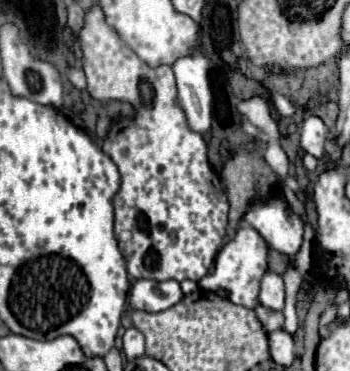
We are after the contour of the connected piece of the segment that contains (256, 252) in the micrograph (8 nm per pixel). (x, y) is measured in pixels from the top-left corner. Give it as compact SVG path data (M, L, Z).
M249 224L241 226L235 236L223 246L223 250L217 254L215 260L215 268L211 274L207 274L199 286L205 290L217 290L223 288L229 294L229 300L233 304L245 306L245 308L255 308L257 306L257 294L259 294L259 284L263 274L267 272L267 244L263 240L263 236L251 228Z

